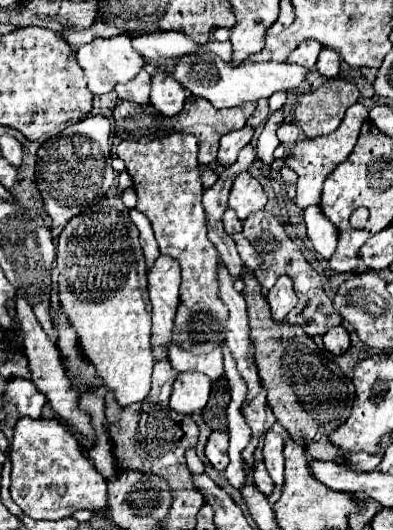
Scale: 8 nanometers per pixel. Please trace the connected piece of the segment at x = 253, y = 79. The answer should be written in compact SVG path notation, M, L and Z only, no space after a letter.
M196 50L178 58L176 66L168 70L168 74L180 82L180 86L190 92L192 96L208 100L214 108L232 108L244 102L256 102L260 98L270 98L278 90L294 90L304 82L306 68L298 64L278 64L278 62L264 62L264 64L242 64L232 68L220 56L208 50Z

